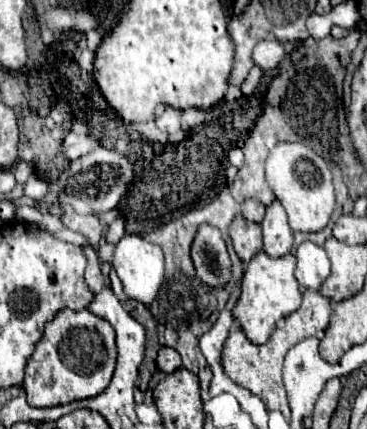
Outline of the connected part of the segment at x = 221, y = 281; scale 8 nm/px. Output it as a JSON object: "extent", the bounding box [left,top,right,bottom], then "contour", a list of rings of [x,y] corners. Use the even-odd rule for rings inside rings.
{"extent":[191,225,231,287],"contour":[[[211,225],[199,227],[191,245],[191,259],[195,263],[197,277],[205,285],[221,287],[231,279],[231,261],[219,229]]]}

